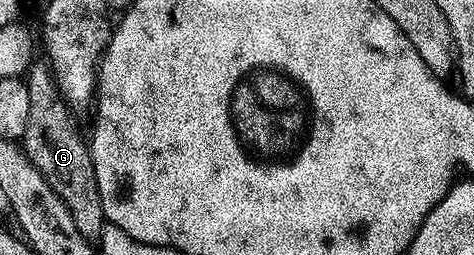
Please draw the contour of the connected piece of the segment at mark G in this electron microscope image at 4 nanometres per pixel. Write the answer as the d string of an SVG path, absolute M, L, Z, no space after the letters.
M48 64L30 65L27 76L24 78L27 95L31 95L31 111L27 118L27 131L19 139L19 144L25 154L31 159L43 179L67 203L75 225L83 235L92 238L100 234L105 221L103 203L99 199L99 187L95 177L95 167L89 154L89 142L86 134L81 134L77 121L73 118L74 106L61 93L60 86Z

